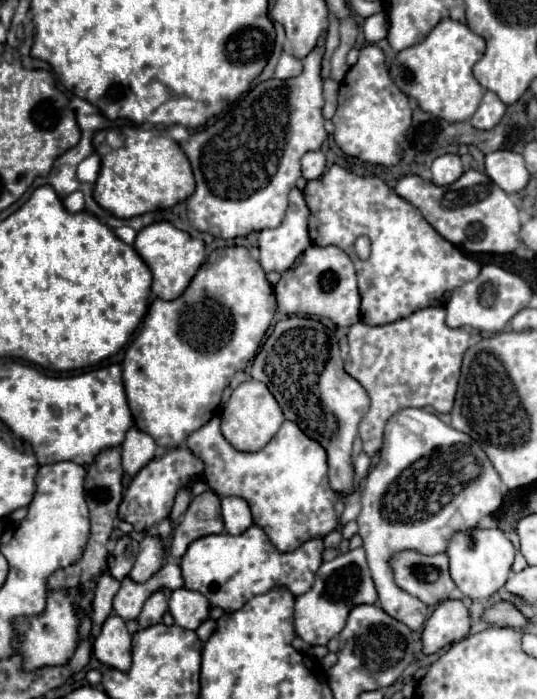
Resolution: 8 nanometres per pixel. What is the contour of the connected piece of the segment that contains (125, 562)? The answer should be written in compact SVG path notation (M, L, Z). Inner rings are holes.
M129 536L119 538L117 544L115 544L115 548L111 550L111 554L107 558L105 572L111 574L117 580L127 578L127 574L131 572L131 568L135 564L137 552L139 552L139 544L133 538L129 538Z

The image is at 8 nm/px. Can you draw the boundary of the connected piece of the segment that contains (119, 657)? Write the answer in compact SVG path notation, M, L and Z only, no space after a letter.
M109 616L93 644L93 654L99 662L115 670L129 670L131 662L131 634L127 632L125 620Z

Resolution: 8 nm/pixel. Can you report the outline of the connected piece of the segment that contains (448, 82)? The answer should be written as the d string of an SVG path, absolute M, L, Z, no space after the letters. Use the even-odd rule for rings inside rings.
M441 20L431 34L411 48L401 50L391 62L391 78L393 82L411 98L419 102L419 106L435 114L447 122L465 122L469 120L481 98L483 88L473 78L473 66L485 52L485 40L473 34L465 24L453 20Z

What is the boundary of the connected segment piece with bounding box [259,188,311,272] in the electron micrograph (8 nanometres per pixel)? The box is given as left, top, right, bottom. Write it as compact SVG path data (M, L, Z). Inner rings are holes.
M293 188L289 192L289 208L281 226L261 230L259 234L259 262L265 272L285 272L295 264L297 256L305 252L311 244L307 218L309 208L305 204L305 196L299 188Z

